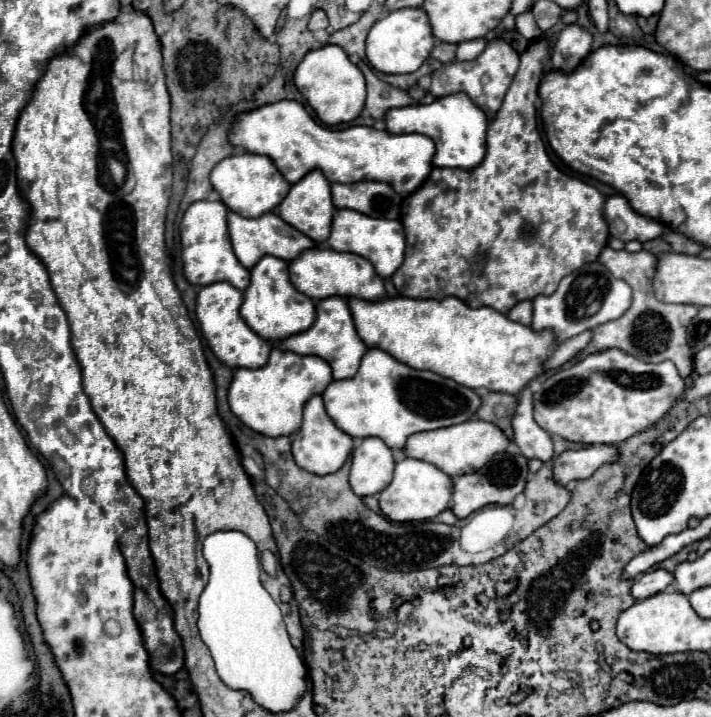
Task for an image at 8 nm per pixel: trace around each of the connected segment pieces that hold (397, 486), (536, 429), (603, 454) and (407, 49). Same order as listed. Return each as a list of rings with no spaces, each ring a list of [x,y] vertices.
[[[406,457],[404,461],[396,463],[392,483],[380,493],[380,509],[390,521],[396,523],[422,521],[432,519],[444,509],[448,509],[450,497],[452,497],[452,479],[444,471],[440,471],[432,463]]]
[[[524,389],[520,393],[520,403],[516,407],[512,427],[514,427],[514,441],[518,443],[518,447],[522,449],[526,459],[540,459],[540,461],[552,459],[552,455],[554,455],[552,437],[532,417],[530,389]]]
[[[588,445],[578,451],[564,451],[554,461],[554,475],[560,485],[590,477],[600,465],[616,461],[616,445]]]
[[[408,7],[386,13],[378,19],[368,31],[366,39],[366,57],[370,65],[382,73],[412,73],[416,71],[430,55],[434,47],[432,27],[428,15],[420,7]]]

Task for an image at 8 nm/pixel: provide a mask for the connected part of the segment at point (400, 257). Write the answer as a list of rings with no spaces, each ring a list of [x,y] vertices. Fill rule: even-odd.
[[[340,209],[332,221],[332,233],[330,233],[328,245],[340,253],[362,255],[376,267],[376,273],[380,277],[388,279],[404,261],[406,237],[404,237],[404,227],[400,221],[374,219],[374,217],[364,217],[362,213],[356,213],[350,209]]]

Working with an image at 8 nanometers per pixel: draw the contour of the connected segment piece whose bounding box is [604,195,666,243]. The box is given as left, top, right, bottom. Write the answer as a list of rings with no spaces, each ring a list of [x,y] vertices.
[[[622,195],[608,197],[606,207],[604,207],[604,217],[610,225],[610,235],[622,239],[624,243],[632,241],[632,239],[644,243],[644,241],[662,237],[664,229],[666,229],[664,223],[636,213],[630,207],[630,203],[626,209],[626,197],[622,197]]]

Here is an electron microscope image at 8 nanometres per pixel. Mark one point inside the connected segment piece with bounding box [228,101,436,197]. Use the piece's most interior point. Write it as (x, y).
(284, 131)

